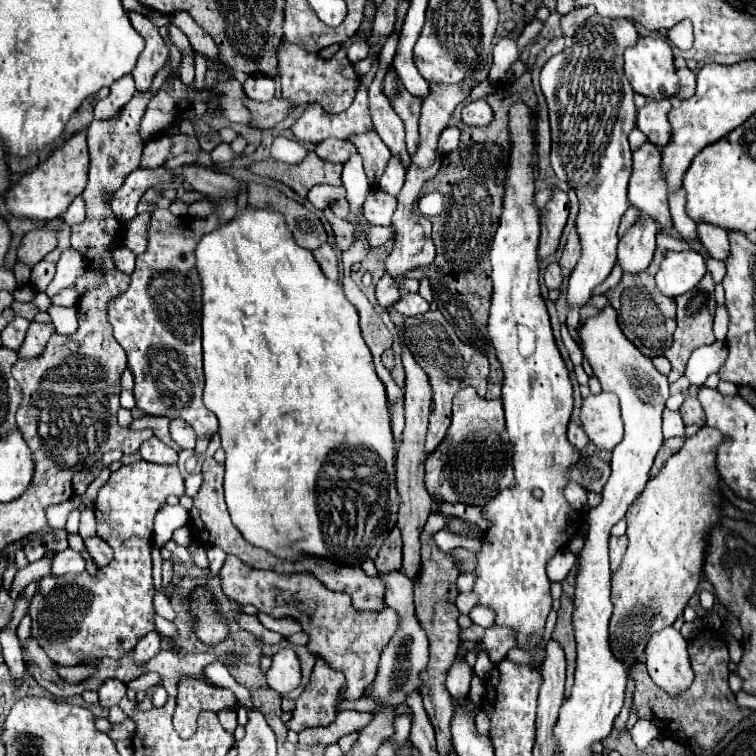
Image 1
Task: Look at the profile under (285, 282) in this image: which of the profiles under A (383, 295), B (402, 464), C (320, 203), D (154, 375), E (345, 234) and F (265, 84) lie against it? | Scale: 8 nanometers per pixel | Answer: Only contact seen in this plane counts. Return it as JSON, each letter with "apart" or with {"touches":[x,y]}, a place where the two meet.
{"A":"apart","B":{"touches":[396,487]},"C":"apart","D":{"touches":[197,269]},"E":"apart","F":"apart"}

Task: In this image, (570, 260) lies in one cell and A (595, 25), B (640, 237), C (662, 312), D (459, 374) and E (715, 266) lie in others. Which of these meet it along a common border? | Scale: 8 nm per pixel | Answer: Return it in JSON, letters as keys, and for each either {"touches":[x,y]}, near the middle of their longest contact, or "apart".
{"A":{"touches":[580,252]},"B":"apart","C":"apart","D":"apart","E":"apart"}

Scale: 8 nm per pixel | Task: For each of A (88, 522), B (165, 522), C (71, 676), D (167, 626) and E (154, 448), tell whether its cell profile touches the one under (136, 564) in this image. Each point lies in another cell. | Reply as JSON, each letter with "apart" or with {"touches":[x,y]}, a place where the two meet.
{"A":{"touches":[95,520]},"B":{"touches":[154,522]},"C":{"touches":[72,666]},"D":{"touches":[153,621]},"E":{"touches":[157,463]}}

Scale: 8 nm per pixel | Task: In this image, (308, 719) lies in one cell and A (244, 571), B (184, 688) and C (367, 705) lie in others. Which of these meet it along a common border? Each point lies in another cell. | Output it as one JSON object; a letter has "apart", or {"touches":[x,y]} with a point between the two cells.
{"A":{"touches":[336,670]},"B":"apart","C":{"touches":[337,705]}}

